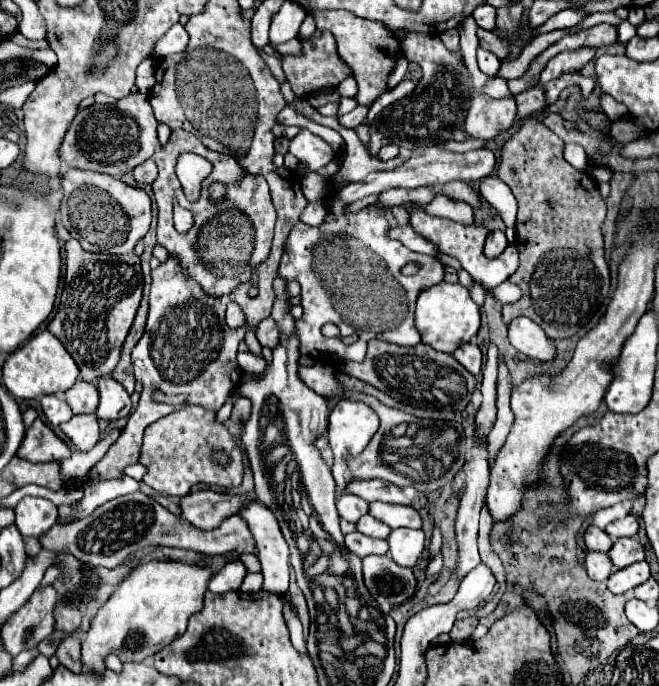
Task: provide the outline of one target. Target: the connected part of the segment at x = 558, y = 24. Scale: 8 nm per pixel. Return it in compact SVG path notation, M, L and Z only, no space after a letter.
M562 10L562 12L558 12L558 14L554 14L552 18L548 18L540 28L536 28L530 38L538 36L538 34L544 34L544 32L552 32L552 30L574 28L574 26L578 26L586 16L588 16L586 10L580 10L580 12L576 12L576 10Z

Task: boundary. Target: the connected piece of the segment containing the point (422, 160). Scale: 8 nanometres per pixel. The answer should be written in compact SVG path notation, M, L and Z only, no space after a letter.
M420 146L412 150L412 156L406 158L398 168L394 170L386 170L386 172L372 172L368 174L364 180L360 182L352 182L348 186L344 186L340 190L340 200L346 200L346 204L352 204L368 194L380 194L388 188L420 188L420 186L430 186L430 184L438 184L438 182L450 182L450 180L464 180L464 182L474 182L474 180L482 180L486 176L490 176L494 172L496 166L496 156L494 152L480 148L480 150L470 150L464 154L454 154L454 152L446 152L436 148L428 148L428 146Z

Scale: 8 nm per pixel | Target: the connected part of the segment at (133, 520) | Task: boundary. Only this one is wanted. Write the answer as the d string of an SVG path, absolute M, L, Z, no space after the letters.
M144 494L118 496L102 504L100 508L96 508L88 518L82 518L66 526L58 526L58 524L52 526L38 540L48 550L68 552L80 562L88 562L92 566L106 566L106 568L116 568L118 564L126 562L136 550L142 550L146 546L178 546L178 548L190 548L202 554L226 554L226 552L256 554L258 552L246 520L238 514L226 518L218 528L210 532L194 532L194 528L188 528L188 524L180 524L180 520L176 520L172 512L168 512L156 500Z

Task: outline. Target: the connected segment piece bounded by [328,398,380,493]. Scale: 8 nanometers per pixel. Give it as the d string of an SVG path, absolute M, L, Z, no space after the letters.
M346 398L346 400L336 402L336 406L330 410L330 416L328 416L328 438L330 438L332 452L334 452L334 464L331 470L336 482L337 493L342 493L347 483L348 467L345 462L346 458L348 456L358 456L368 446L368 442L376 434L378 426L380 426L380 420L378 420L376 412L368 404L364 404L360 400L348 400Z

